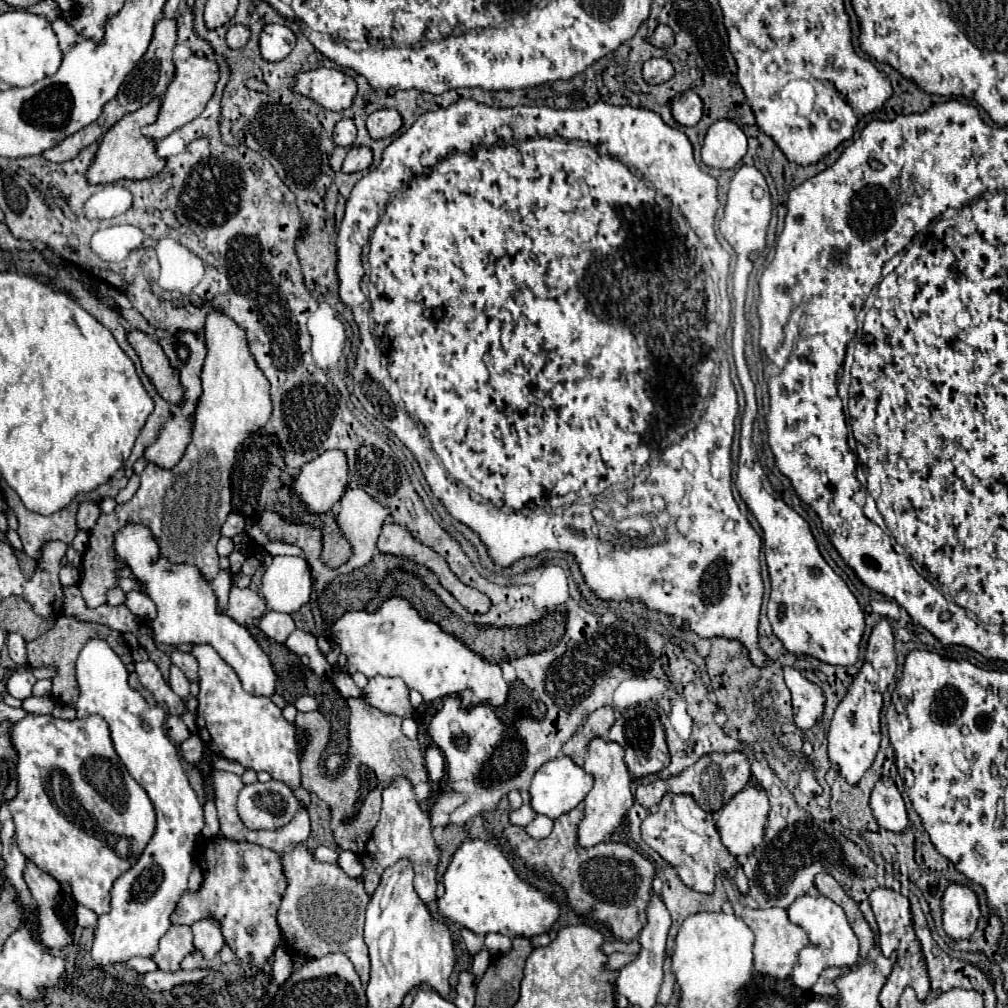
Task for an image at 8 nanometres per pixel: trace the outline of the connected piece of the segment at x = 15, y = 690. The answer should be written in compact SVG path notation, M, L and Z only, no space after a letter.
M21 671L21 673L13 673L7 681L7 693L13 695L15 699L27 699L31 695L31 689L35 685L35 677L29 671Z

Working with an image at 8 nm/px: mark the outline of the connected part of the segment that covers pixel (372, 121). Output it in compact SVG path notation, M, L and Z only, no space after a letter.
M383 107L371 113L367 119L367 129L373 139L391 137L401 129L401 125L403 125L403 117L393 107Z

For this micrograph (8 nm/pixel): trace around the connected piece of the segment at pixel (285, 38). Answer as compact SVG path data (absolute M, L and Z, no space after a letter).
M267 25L261 33L261 55L267 61L285 59L295 47L295 33L285 25Z

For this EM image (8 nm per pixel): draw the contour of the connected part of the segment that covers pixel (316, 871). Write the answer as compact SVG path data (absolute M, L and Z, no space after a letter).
M305 845L295 847L291 853L281 853L281 859L289 887L283 895L277 921L289 947L293 951L307 951L309 957L345 953L355 965L363 985L367 985L371 961L363 941L363 921L369 893L365 891L363 881L351 879L335 863L315 863Z

